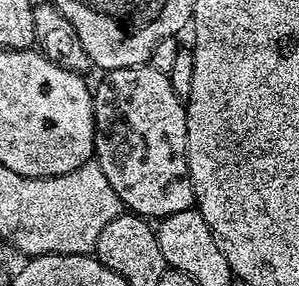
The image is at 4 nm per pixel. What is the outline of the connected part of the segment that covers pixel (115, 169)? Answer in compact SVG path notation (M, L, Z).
M148 64L143 66L128 66L118 70L108 71L105 78L92 91L93 95L93 125L95 127L95 160L99 168L103 168L103 176L111 180L111 188L121 198L122 207L128 208L132 213L141 215L146 220L160 220L171 216L175 212L183 212L194 205L193 181L189 175L189 145L187 144L187 116L185 115L186 103L171 88L169 75L163 72L155 72L155 68Z

